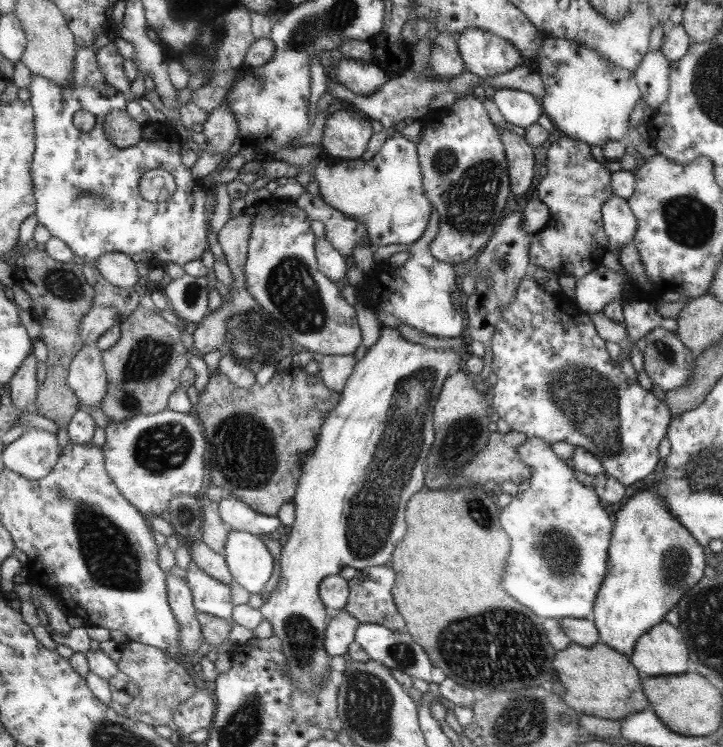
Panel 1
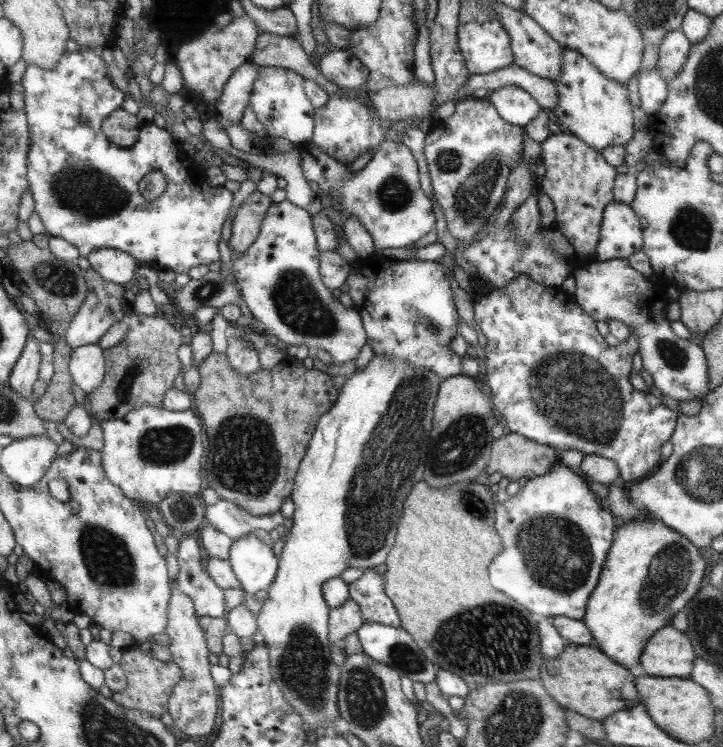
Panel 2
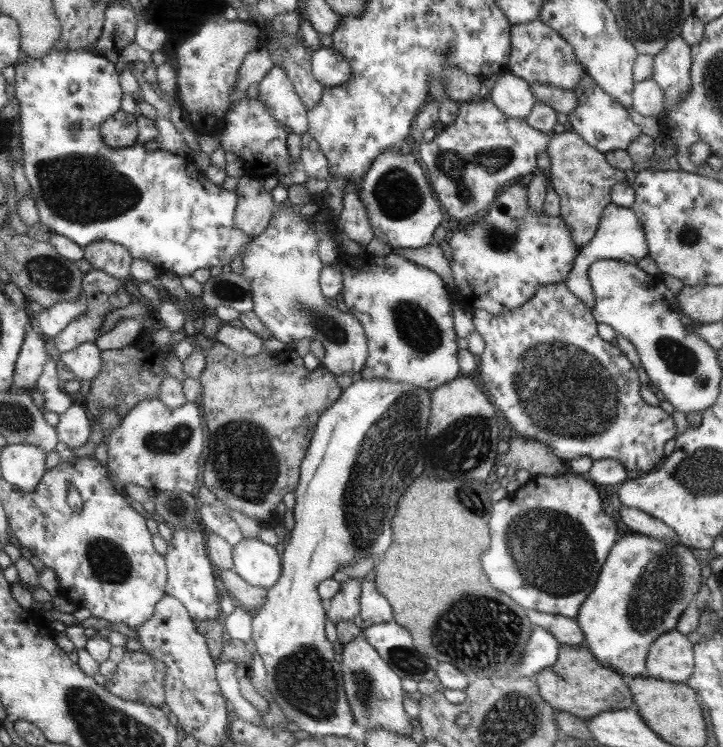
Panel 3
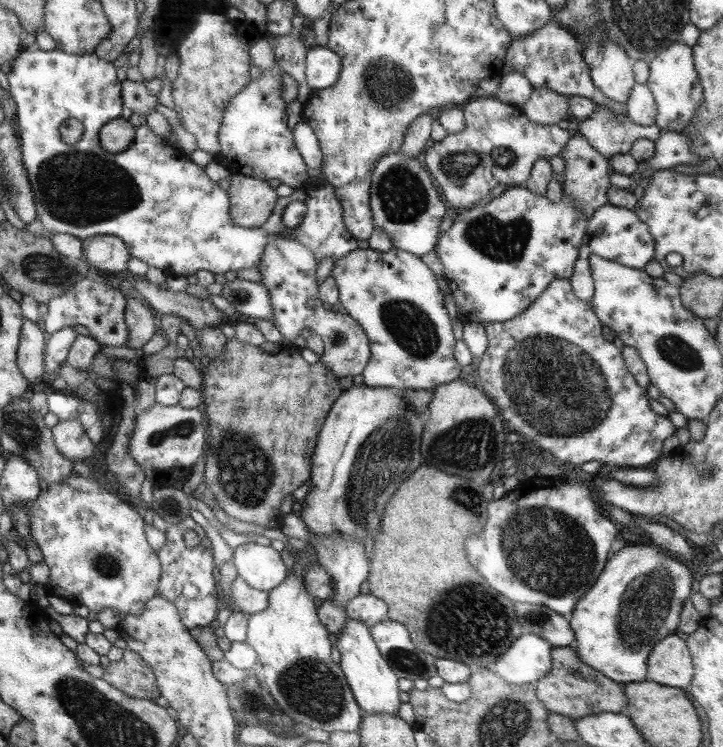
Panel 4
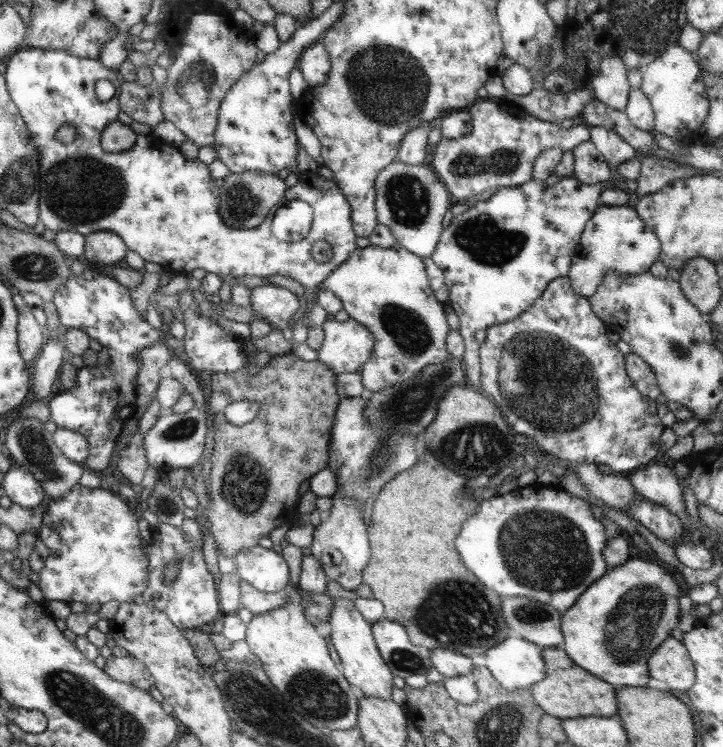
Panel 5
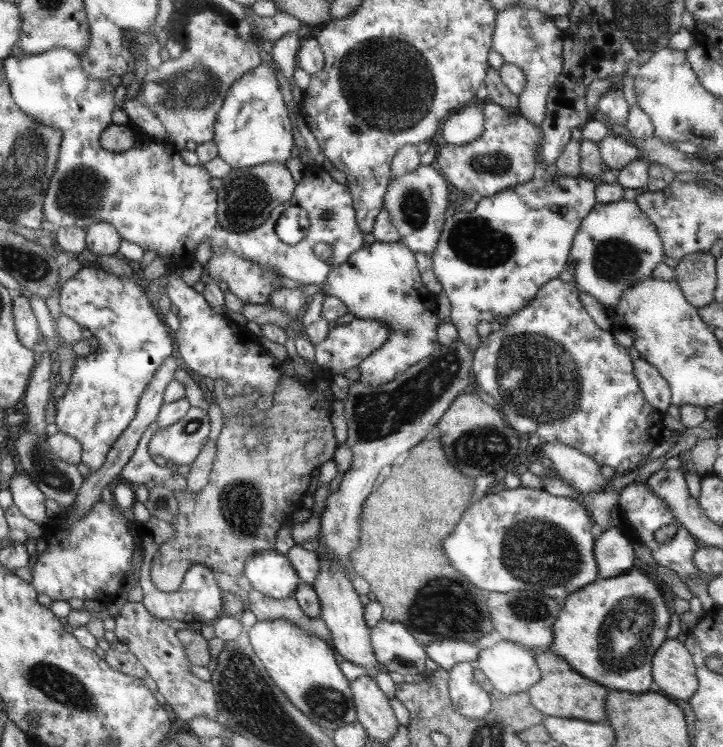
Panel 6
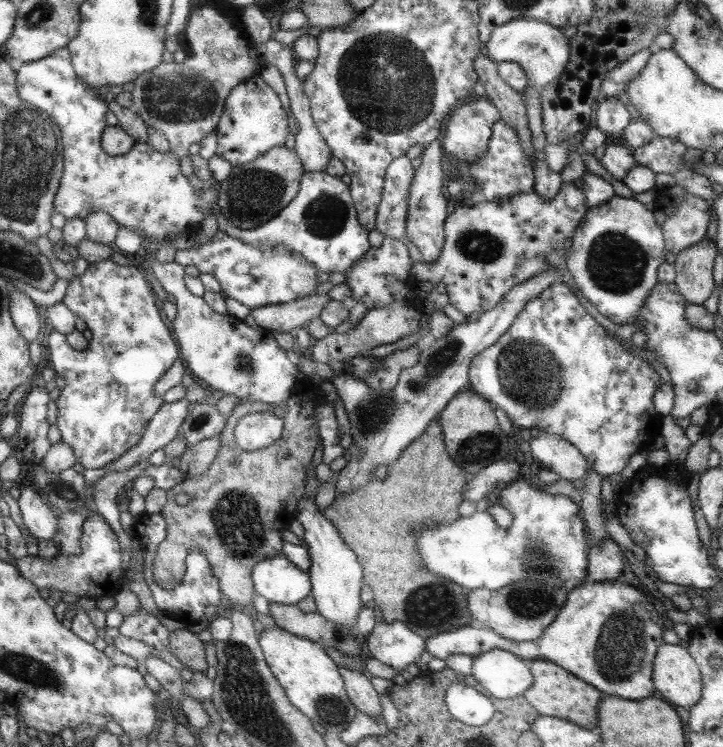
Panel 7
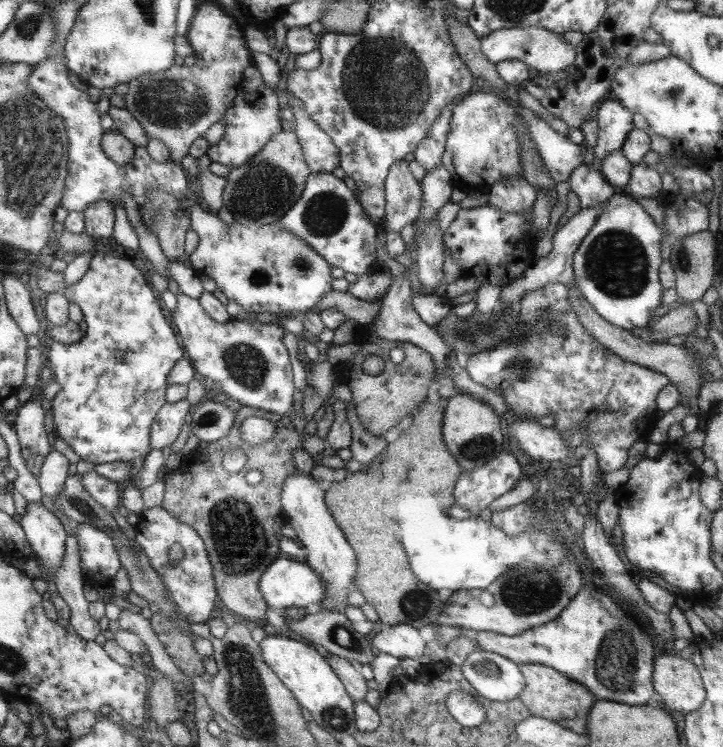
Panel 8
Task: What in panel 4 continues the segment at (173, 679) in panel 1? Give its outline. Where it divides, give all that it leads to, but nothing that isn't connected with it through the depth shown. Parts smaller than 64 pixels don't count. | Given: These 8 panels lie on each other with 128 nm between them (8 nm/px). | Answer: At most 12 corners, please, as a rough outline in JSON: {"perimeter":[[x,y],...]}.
{"perimeter":[[128,648],[102,679],[138,699],[160,696],[152,666]]}

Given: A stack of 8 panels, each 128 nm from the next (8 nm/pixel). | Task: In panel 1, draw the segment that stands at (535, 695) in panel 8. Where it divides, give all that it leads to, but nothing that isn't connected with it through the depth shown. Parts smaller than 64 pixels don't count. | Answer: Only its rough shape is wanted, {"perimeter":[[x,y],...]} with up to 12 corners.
{"perimeter":[[598,642],[558,652],[553,692],[618,721],[648,706],[638,670]]}

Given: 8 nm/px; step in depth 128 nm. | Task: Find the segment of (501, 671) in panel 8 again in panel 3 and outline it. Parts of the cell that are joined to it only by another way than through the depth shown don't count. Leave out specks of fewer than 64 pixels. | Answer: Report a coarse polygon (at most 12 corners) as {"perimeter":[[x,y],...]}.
{"perimeter":[[536,626],[526,660],[516,668],[530,674],[552,666],[561,645],[550,631]]}

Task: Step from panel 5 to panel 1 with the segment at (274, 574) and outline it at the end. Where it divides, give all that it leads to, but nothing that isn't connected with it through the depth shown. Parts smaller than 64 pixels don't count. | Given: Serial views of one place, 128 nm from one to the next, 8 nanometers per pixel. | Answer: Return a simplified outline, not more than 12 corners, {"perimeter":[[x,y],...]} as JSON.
{"perimeter":[[232,529],[224,554],[232,579],[260,595],[274,558],[258,535]]}

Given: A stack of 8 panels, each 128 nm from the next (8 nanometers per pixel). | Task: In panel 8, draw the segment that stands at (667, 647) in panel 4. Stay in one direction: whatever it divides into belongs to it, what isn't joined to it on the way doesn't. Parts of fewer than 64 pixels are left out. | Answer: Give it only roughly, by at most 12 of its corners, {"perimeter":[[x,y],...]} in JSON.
{"perimeter":[[670,647],[654,664],[654,688],[686,715],[707,698],[700,670]]}

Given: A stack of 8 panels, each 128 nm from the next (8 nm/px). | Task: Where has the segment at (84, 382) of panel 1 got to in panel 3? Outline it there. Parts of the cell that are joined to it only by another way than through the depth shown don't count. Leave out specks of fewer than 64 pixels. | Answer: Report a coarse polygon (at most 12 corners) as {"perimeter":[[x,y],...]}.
{"perimeter":[[96,343],[55,354],[75,378],[91,382],[103,360]]}

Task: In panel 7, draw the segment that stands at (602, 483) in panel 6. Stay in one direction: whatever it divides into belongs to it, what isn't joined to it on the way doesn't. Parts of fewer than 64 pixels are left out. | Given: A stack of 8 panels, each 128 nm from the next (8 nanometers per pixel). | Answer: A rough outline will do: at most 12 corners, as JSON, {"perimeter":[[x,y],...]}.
{"perimeter":[[532,432],[534,456],[564,480],[585,478],[587,458],[558,434]]}

